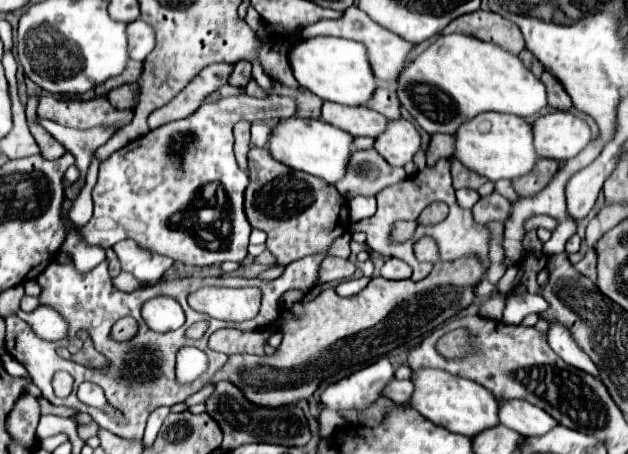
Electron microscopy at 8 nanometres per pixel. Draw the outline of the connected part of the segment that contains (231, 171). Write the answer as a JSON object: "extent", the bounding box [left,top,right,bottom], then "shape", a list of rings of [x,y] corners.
{"extent":[77,95,293,265],"shape":[[[239,95],[239,97],[223,97],[223,99],[217,99],[217,101],[203,101],[201,107],[191,113],[189,117],[185,119],[179,119],[179,121],[171,121],[167,125],[161,125],[153,131],[149,131],[147,135],[127,143],[125,147],[121,147],[119,151],[115,151],[107,161],[103,161],[99,165],[99,181],[93,189],[93,203],[95,203],[95,213],[91,217],[91,221],[77,229],[83,239],[89,243],[89,245],[99,245],[99,247],[113,247],[115,243],[123,241],[123,239],[133,239],[141,249],[149,251],[149,253],[157,253],[157,255],[165,255],[165,257],[171,257],[173,261],[181,261],[185,265],[191,265],[191,261],[205,261],[205,245],[215,245],[213,249],[213,255],[219,255],[221,251],[227,251],[227,259],[231,261],[243,261],[245,255],[247,255],[247,243],[249,243],[249,233],[251,233],[251,225],[249,221],[245,221],[245,211],[243,211],[243,191],[245,187],[249,185],[249,177],[247,173],[237,165],[235,161],[235,155],[233,155],[233,125],[241,119],[245,121],[269,121],[269,119],[287,119],[293,115],[293,101],[289,101],[289,97],[265,97],[265,99],[255,99],[255,97],[249,97],[249,95]]]}

